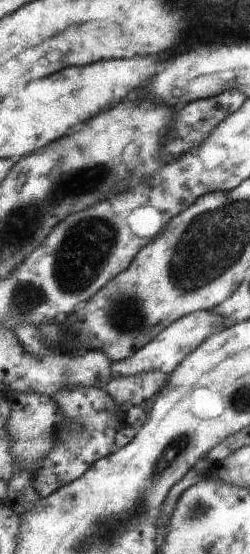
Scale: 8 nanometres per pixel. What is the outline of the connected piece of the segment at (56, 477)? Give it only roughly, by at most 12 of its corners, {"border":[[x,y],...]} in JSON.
{"border":[[98,387],[50,396],[67,423],[32,473],[40,498],[118,451],[116,403]]}

